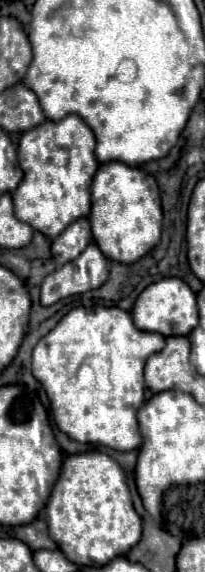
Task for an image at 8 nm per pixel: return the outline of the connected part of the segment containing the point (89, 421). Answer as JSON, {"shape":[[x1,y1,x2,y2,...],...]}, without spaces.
{"shape":[[93,306,93,308,73,308,65,314,59,324,43,336,33,348,33,376,45,388,55,424,61,432,77,442,101,444,113,450,135,450,141,444,141,434,137,426,137,410,145,400,143,366,145,360,165,346,165,336,157,332,141,332,135,328,129,312,121,308]]}

